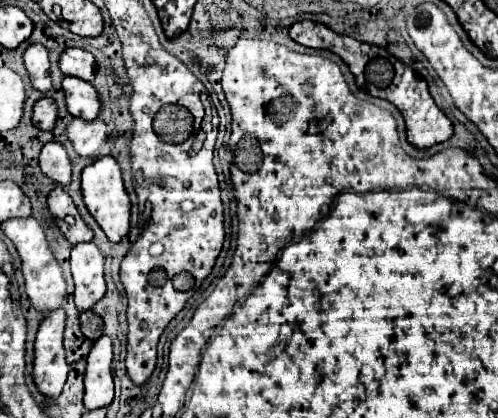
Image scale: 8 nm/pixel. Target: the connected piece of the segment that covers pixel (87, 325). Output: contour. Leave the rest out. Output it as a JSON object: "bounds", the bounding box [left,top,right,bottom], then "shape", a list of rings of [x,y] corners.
{"bounds":[80,310,104,340],"shape":[[[86,310],[80,314],[80,326],[82,326],[82,334],[88,340],[98,340],[102,336],[102,330],[104,330],[102,318],[96,316],[92,310]]]}

